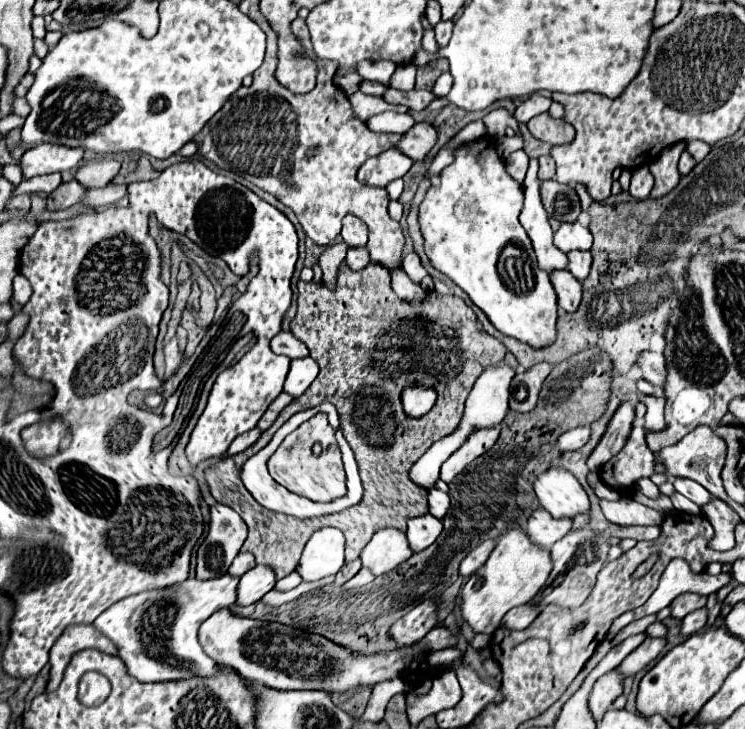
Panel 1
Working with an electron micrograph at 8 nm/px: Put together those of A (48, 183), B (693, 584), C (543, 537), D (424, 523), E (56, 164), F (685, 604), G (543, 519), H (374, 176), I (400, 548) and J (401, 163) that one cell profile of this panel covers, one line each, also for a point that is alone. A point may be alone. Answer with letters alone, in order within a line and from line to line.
A
B
C G
D
E
F
H J
I

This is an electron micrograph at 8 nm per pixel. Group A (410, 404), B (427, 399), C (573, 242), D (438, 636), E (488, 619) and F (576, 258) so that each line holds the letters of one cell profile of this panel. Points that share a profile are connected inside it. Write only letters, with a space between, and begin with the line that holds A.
A B
C
D
E
F

